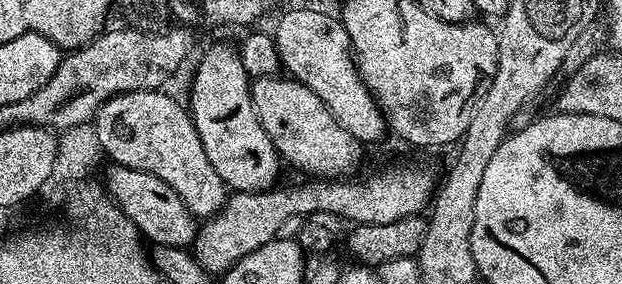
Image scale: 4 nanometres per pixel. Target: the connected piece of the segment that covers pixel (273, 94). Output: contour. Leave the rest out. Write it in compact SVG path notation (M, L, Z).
M290 76L255 78L250 83L250 99L264 132L268 132L268 140L272 140L272 144L278 149L279 159L285 165L287 162L288 165L303 170L303 175L313 176L315 179L337 180L343 176L350 176L357 168L364 150L363 143L357 142L352 132L348 132L348 128L338 123L336 116L328 112L324 100L320 100L320 96L316 96L316 92L312 92L312 88L308 88L303 82Z

